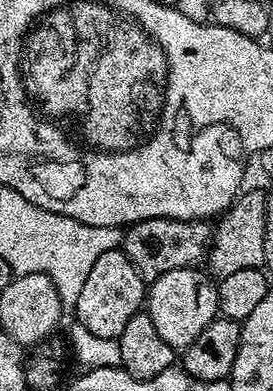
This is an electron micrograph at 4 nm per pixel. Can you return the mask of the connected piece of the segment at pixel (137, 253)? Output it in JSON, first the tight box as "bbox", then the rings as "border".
{"bbox":[120,218,212,280],"border":[[[149,218],[125,227],[120,249],[126,253],[128,260],[132,260],[142,278],[153,280],[176,268],[197,267],[209,251],[211,237],[212,226],[206,220],[185,222],[171,218]]]}

